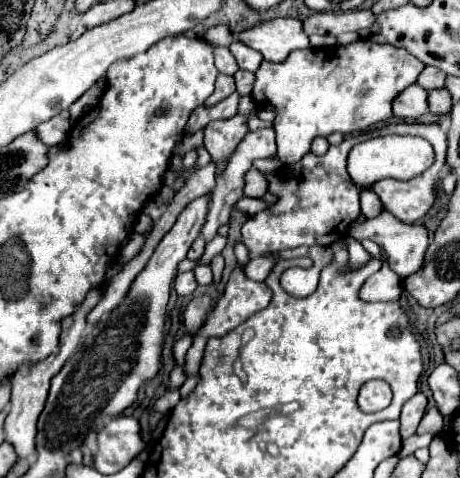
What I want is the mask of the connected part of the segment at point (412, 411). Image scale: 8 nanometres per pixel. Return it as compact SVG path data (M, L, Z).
M417 392L413 398L409 398L403 404L403 412L401 412L401 436L403 438L409 438L415 434L421 418L425 414L425 408L427 408L427 398L421 392Z

